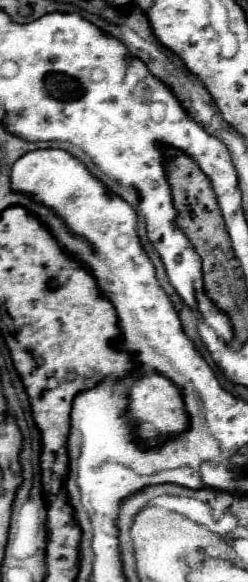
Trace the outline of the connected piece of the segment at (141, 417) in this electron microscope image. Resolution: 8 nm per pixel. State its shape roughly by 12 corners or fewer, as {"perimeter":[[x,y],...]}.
{"perimeter":[[162,375],[134,381],[130,413],[142,441],[186,431],[182,393]]}

